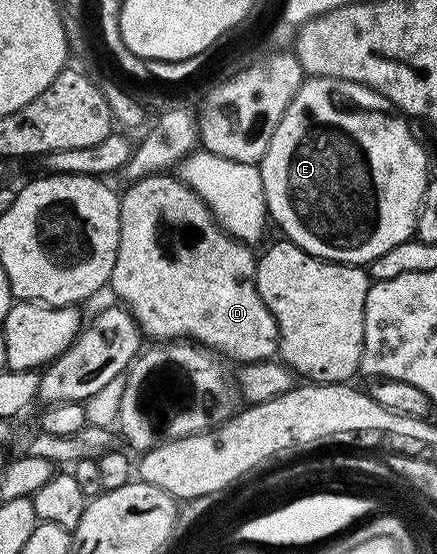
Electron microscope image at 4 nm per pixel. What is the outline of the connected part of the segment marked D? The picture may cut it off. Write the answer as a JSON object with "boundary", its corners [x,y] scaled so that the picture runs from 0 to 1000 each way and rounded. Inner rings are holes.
{"boundary":[[[391,312],[346,314],[332,321],[314,321],[300,330],[302,338],[293,345],[275,350],[275,417],[270,419],[270,455],[261,469],[256,500],[252,504],[252,523],[268,531],[272,543],[297,561],[302,574],[320,588],[320,601],[332,612],[357,610],[348,614],[437,614],[497,641],[515,639],[522,646],[533,646],[547,657],[570,653],[609,653],[634,644],[641,628],[641,601],[636,585],[600,549],[600,538],[586,525],[586,469],[588,460],[577,458],[574,442],[547,437],[533,430],[519,415],[494,403],[494,395],[476,379],[471,366],[451,354],[428,332],[414,329],[410,319]]]}

